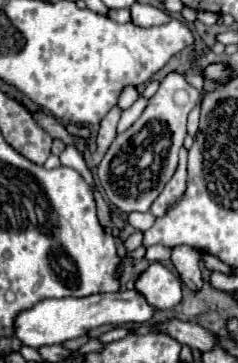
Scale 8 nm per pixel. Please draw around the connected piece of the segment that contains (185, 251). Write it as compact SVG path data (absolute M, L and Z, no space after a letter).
M174 246L172 248L172 264L176 266L180 278L184 284L192 290L198 290L202 286L202 276L200 276L200 252L194 250L192 246Z

